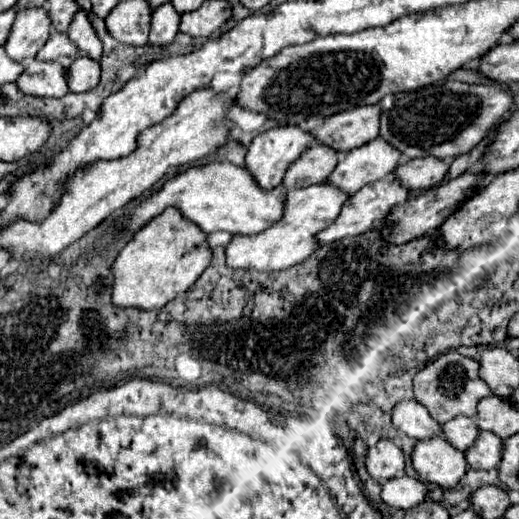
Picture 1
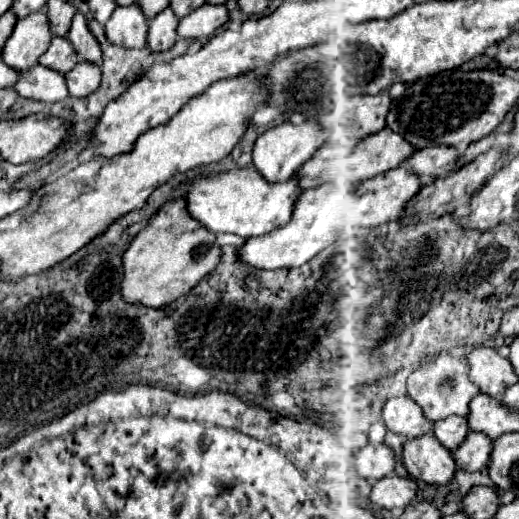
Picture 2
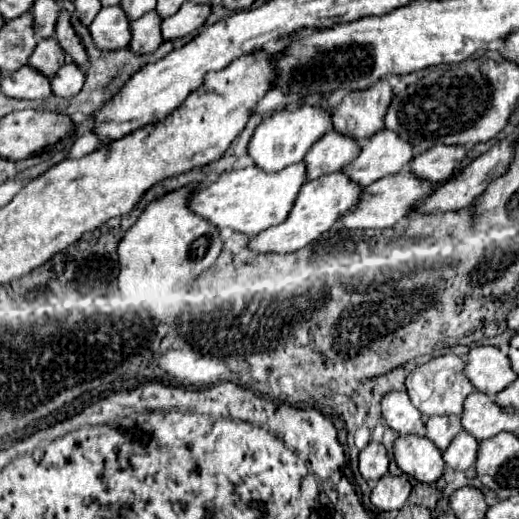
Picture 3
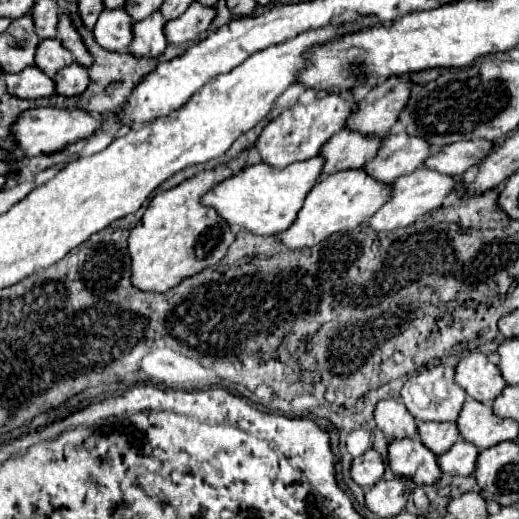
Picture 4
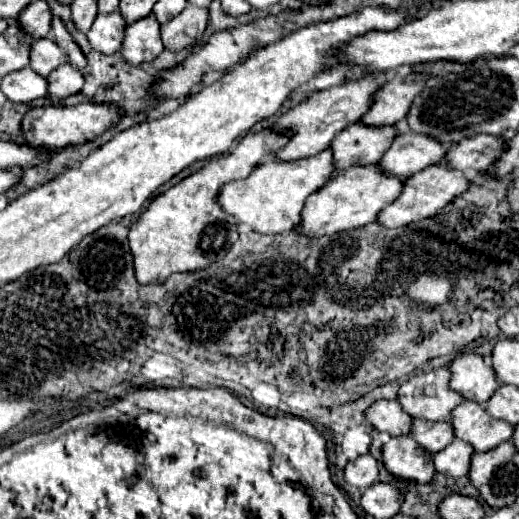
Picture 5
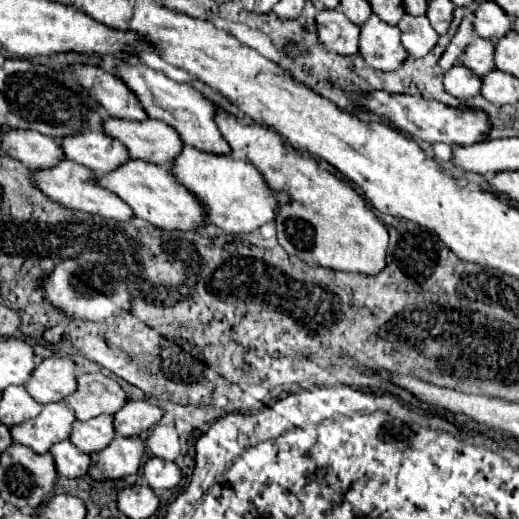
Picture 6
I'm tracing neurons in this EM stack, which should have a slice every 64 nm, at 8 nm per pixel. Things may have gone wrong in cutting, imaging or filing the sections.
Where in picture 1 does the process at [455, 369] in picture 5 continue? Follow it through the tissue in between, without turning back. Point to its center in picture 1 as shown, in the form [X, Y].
[502, 371]

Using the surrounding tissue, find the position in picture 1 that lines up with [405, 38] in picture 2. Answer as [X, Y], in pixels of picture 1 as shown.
[401, 47]

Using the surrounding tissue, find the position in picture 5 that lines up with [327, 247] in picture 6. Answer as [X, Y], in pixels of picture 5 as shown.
[191, 247]

